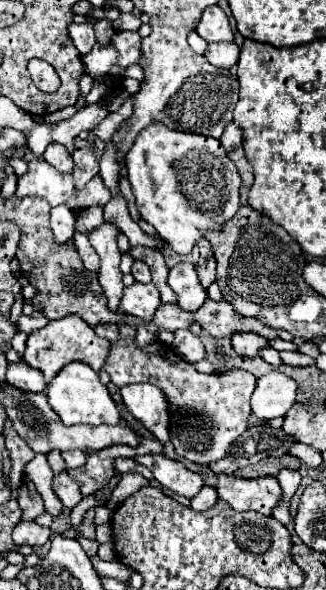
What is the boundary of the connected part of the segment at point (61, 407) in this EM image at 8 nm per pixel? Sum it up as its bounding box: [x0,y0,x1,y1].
[48,362,124,426]

